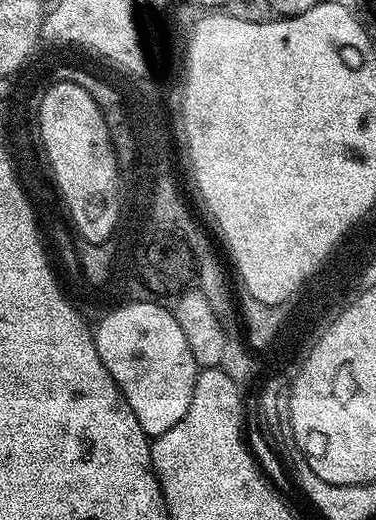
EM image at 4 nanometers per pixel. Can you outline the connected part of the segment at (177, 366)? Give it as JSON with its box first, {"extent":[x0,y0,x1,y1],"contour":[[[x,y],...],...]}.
{"extent":[92,305,199,438],"contour":[[[146,305],[126,308],[120,312],[108,314],[106,322],[98,322],[92,335],[96,342],[96,350],[100,354],[100,362],[112,374],[116,386],[122,391],[122,397],[132,406],[132,414],[136,414],[136,422],[153,438],[164,434],[164,430],[172,430],[184,414],[188,414],[188,406],[192,406],[192,394],[199,374],[198,363],[192,358],[192,350],[188,350],[188,341],[180,330],[180,322],[176,322],[173,311],[161,310]]]}

